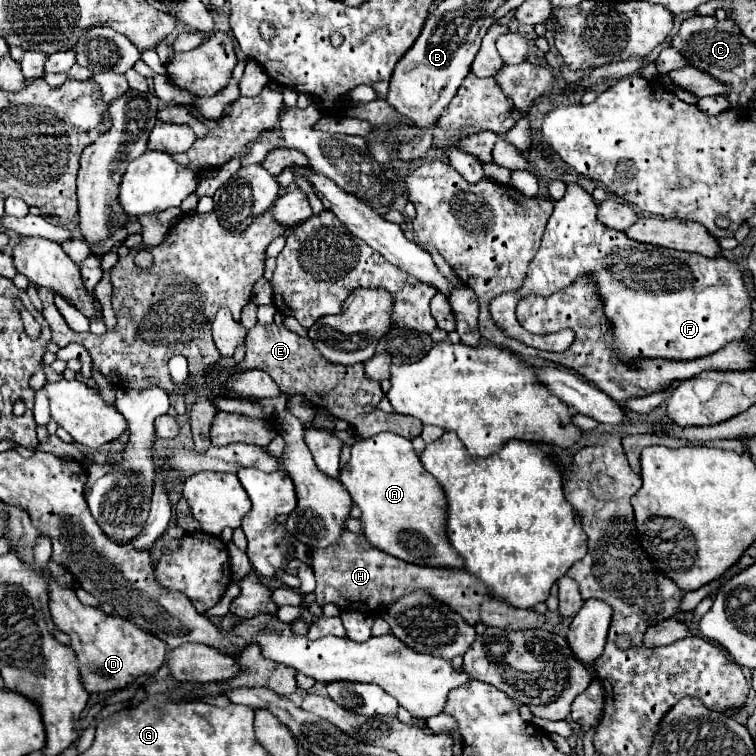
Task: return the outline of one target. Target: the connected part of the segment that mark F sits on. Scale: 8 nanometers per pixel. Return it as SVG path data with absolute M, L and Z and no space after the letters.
M567 184L565 196L555 204L555 212L547 222L541 248L529 264L529 274L515 296L541 294L549 296L567 288L579 276L591 274L597 280L603 308L611 320L619 358L631 362L635 358L667 358L695 360L709 356L733 340L741 340L751 324L751 298L745 290L743 272L727 258L705 258L701 254L677 252L661 246L649 246L627 238L625 232L611 230L597 220L597 204L593 196L579 184Z

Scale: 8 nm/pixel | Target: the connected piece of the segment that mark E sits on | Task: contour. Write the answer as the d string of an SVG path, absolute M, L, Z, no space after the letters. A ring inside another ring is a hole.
M273 322L269 326L261 326L261 324L253 326L249 330L249 334L247 334L247 356L245 356L245 362L237 364L237 368L227 372L227 374L231 376L233 372L253 370L253 368L267 372L275 380L279 390L287 392L289 396L303 394L315 406L327 408L333 416L349 422L349 426L355 430L357 438L361 438L361 440L371 438L371 436L381 434L381 432L393 432L393 434L399 434L399 436L403 436L407 440L413 440L423 430L423 424L419 420L411 418L411 416L383 412L383 410L377 408L377 404L381 402L381 398L385 394L381 390L381 384L377 380L371 380L365 374L363 364L355 364L355 366L331 364L329 360L319 356L319 350L311 342L311 338L301 338L299 334L287 330L283 324L275 324ZM367 404L375 406L375 410L371 414L365 412ZM373 416L377 416L381 420L373 420Z

